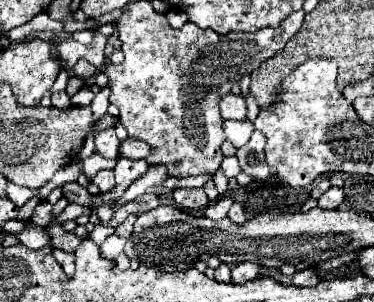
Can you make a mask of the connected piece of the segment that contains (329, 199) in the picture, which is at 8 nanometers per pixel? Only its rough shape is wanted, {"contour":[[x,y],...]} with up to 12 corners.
{"contour":[[330,186],[320,196],[320,208],[338,208],[344,200],[342,190]]}

